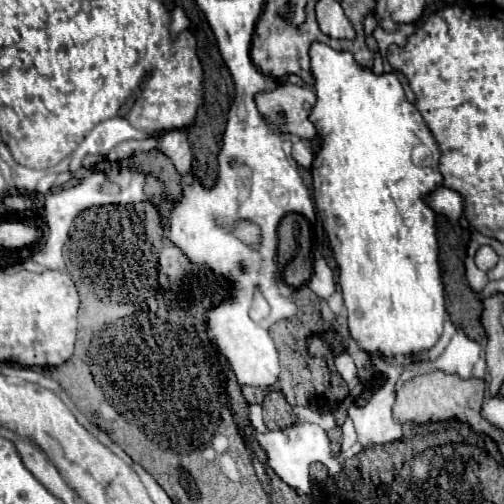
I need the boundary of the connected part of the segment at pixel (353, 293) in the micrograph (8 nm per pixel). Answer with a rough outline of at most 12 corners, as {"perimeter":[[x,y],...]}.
{"perimeter":[[313,43],[313,199],[351,337],[443,333],[441,149],[395,73]]}

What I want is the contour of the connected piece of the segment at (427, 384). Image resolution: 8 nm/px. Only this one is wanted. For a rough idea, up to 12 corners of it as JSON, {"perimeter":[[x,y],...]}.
{"perimeter":[[429,371],[397,391],[395,421],[459,419],[483,433],[483,379]]}

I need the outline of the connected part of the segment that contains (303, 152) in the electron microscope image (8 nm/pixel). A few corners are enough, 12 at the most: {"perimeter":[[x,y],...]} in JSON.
{"perimeter":[[295,141],[291,157],[297,165],[311,167],[313,153],[307,143]]}

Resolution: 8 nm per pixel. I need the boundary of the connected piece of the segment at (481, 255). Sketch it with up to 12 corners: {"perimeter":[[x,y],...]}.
{"perimeter":[[479,247],[475,263],[489,271],[499,257],[491,247]]}

